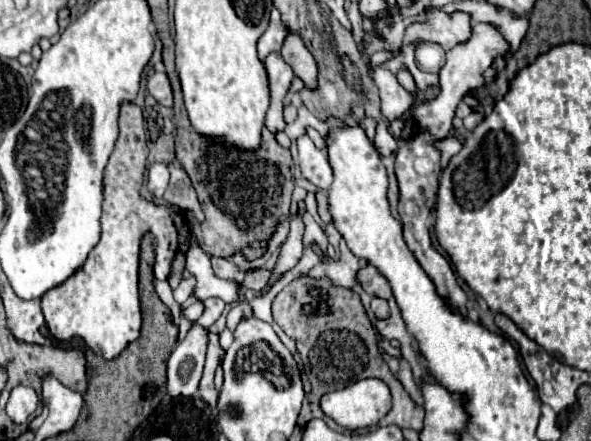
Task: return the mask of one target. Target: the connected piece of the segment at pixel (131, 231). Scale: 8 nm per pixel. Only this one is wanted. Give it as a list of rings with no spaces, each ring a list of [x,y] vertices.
[[[125,101],[121,105],[119,115],[119,137],[115,143],[115,151],[109,157],[109,163],[103,173],[103,215],[101,215],[101,239],[91,249],[91,255],[87,255],[83,267],[75,271],[69,279],[65,279],[59,287],[47,291],[41,297],[41,309],[45,313],[45,323],[55,339],[69,339],[69,337],[83,337],[91,349],[105,357],[113,359],[117,357],[131,341],[139,337],[141,329],[142,313],[140,309],[140,298],[138,291],[138,267],[139,267],[139,241],[149,231],[155,235],[155,277],[167,279],[171,271],[171,261],[179,249],[177,243],[177,229],[173,225],[173,219],[169,215],[169,209],[165,205],[155,205],[153,201],[147,201],[139,193],[139,183],[143,181],[145,173],[145,161],[149,155],[147,147],[147,133],[145,133],[145,121],[141,115],[141,109],[135,103]]]

